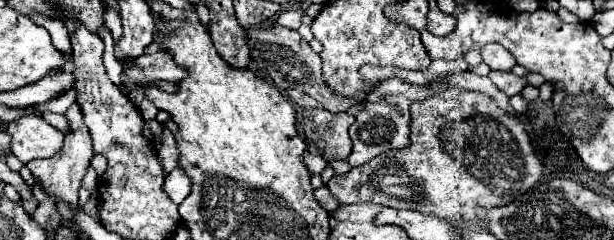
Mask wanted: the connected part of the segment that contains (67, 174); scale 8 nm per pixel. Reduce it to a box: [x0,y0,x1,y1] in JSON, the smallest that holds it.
[27,102,93,210]

